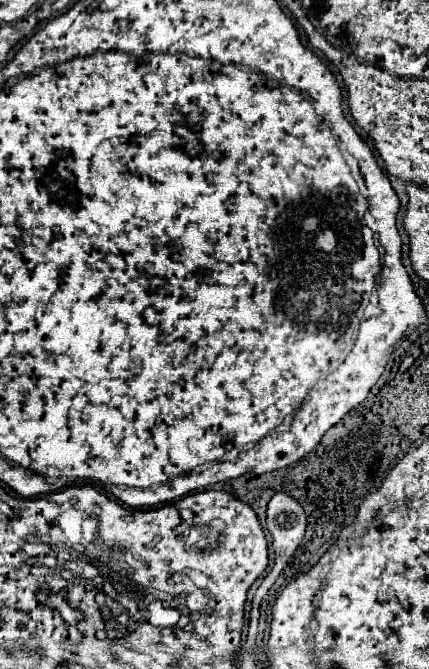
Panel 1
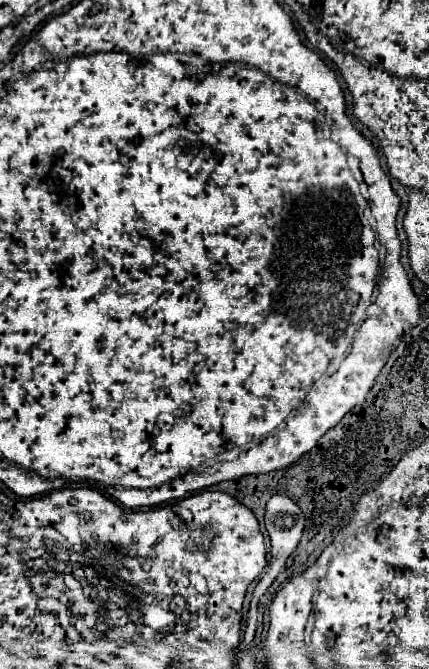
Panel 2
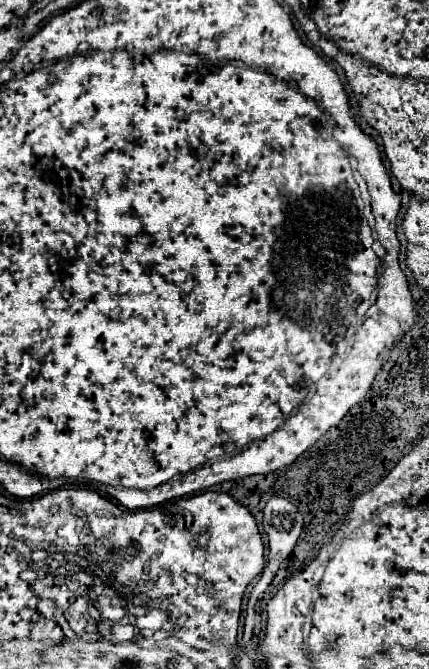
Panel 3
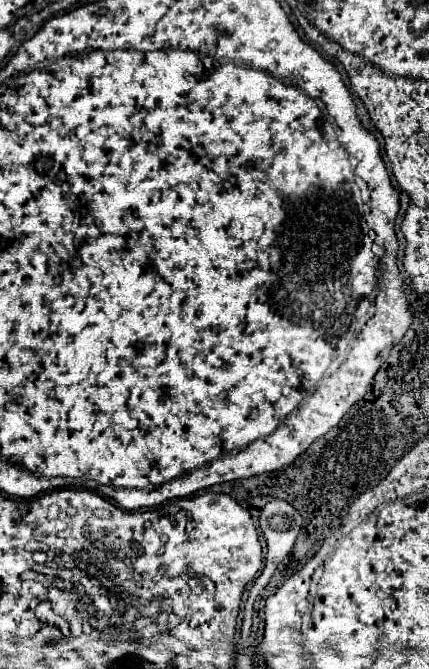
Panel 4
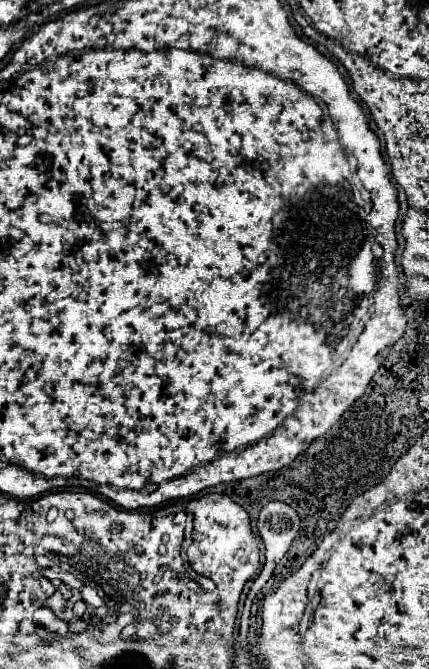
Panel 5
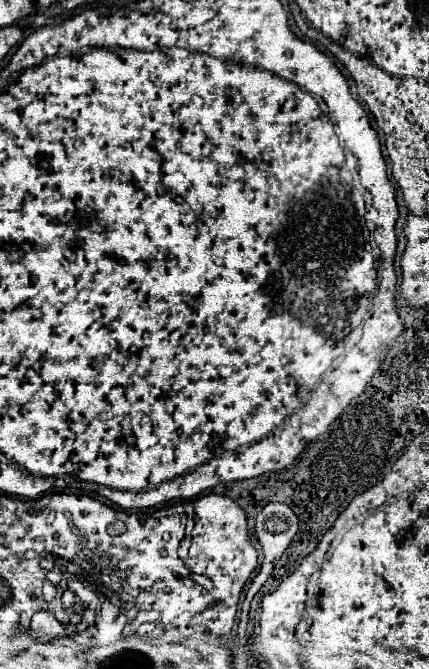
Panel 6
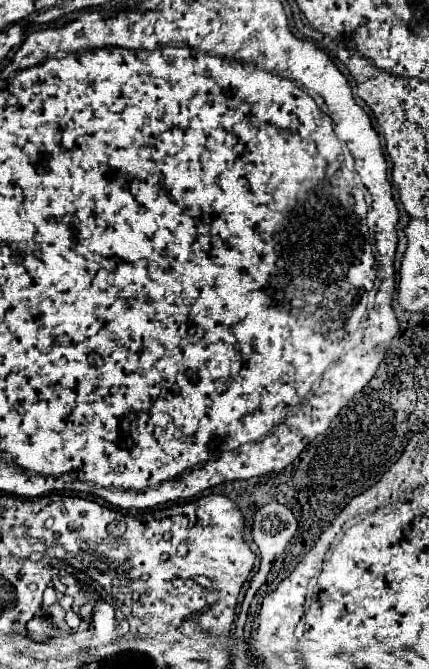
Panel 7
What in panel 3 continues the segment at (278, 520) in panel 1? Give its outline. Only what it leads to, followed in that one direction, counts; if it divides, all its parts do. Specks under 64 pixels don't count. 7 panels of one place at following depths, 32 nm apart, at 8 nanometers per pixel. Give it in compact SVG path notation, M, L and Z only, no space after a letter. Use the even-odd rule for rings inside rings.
M274 496L274 498L268 500L268 504L266 504L266 508L264 508L262 528L264 528L264 532L266 532L266 536L268 536L268 550L270 550L270 552L268 552L268 564L266 564L266 568L264 568L260 580L258 580L256 586L252 588L250 600L248 600L248 606L246 606L246 618L244 618L244 632L242 638L244 643L249 642L253 636L255 618L257 616L255 610L257 601L264 594L266 586L272 582L272 578L274 578L276 570L280 568L282 560L290 556L290 552L292 552L292 548L294 548L294 544L296 544L296 540L298 540L298 536L300 536L300 532L302 532L302 514L300 514L298 508L296 508L292 502L288 502L286 498Z

